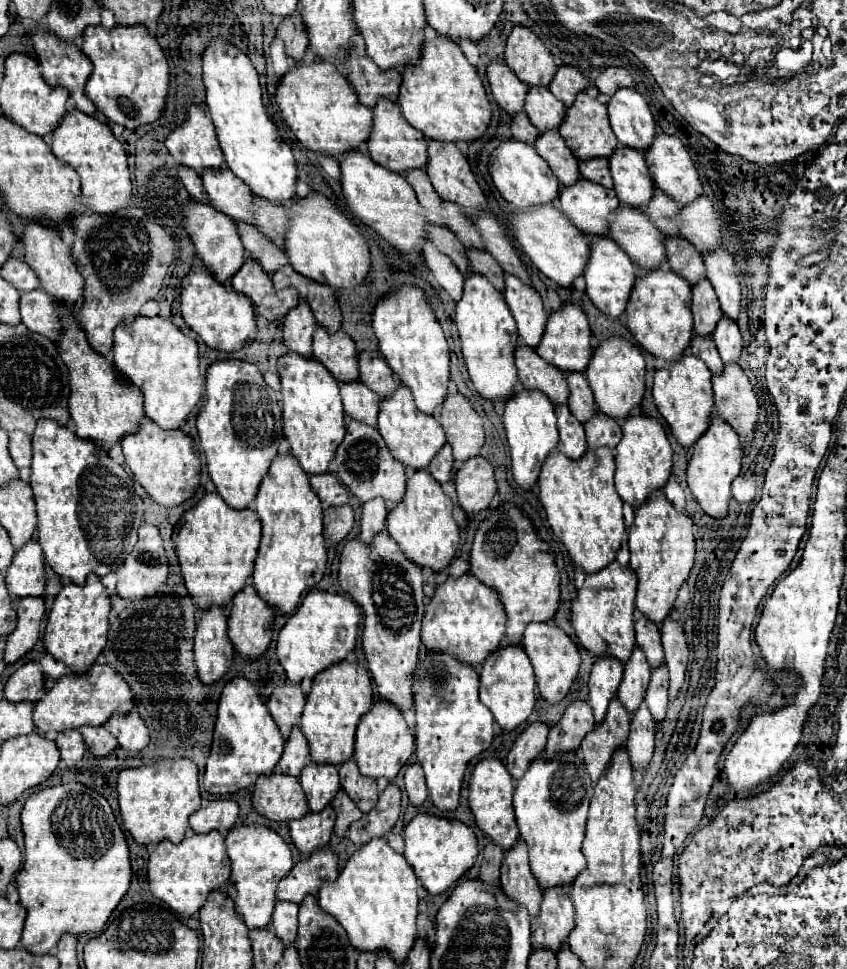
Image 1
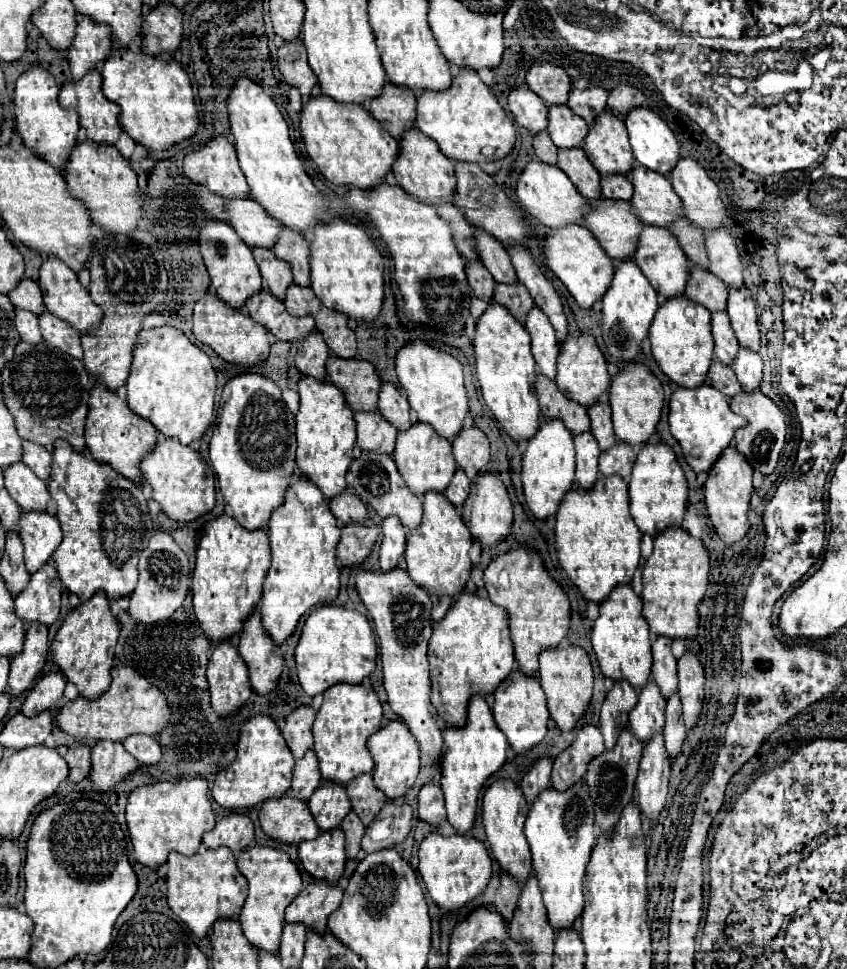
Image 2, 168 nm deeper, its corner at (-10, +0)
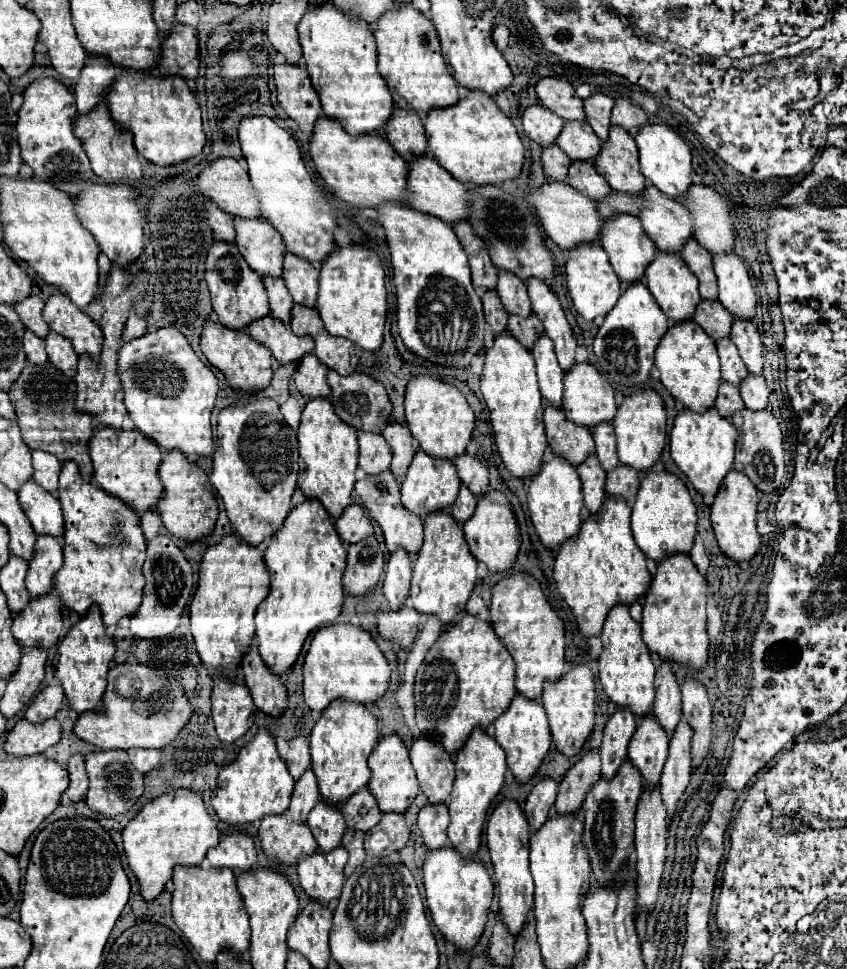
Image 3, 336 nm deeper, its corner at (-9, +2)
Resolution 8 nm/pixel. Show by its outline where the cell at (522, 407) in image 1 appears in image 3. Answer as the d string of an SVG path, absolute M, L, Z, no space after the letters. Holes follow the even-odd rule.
M553 454L549 462L541 464L539 472L529 478L529 492L527 492L527 502L529 502L529 514L533 520L533 526L541 538L541 542L557 550L567 538L575 536L581 526L581 508L583 508L583 498L581 498L581 482L577 476L577 470L573 464L569 464L563 456Z

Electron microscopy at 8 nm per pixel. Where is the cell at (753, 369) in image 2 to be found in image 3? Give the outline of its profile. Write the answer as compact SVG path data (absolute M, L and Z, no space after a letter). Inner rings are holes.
M749 374L739 384L739 388L741 388L741 398L745 402L745 408L765 408L767 406L769 388L761 374Z

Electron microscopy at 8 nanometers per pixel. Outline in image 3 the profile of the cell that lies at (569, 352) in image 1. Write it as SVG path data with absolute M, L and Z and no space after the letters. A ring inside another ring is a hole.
M577 362L571 372L565 372L565 390L563 390L563 410L569 416L569 420L577 422L577 424L585 424L589 428L593 428L599 422L605 420L613 420L617 404L615 404L615 396L613 396L613 388L607 380L603 380L601 372L591 364L591 362Z

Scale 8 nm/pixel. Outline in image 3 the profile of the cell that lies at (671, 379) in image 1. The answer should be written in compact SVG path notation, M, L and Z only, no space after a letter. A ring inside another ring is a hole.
M689 408L679 410L673 430L671 430L671 458L681 468L681 472L689 478L693 488L703 496L715 496L721 480L733 468L735 440L739 430L723 418L717 408L707 408L707 412L693 412Z

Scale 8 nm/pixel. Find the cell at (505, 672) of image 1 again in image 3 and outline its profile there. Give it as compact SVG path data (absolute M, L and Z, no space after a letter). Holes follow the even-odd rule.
M517 692L509 708L495 720L493 726L495 726L493 736L501 744L501 748L507 752L507 766L511 768L511 772L521 782L529 780L537 772L541 760L545 758L551 746L551 732L549 732L547 714L545 714L543 704L539 700L531 700Z

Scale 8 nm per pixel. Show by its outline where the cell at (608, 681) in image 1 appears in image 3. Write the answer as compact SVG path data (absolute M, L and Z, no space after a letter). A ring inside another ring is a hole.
M623 706L609 716L603 730L603 742L599 748L605 778L611 778L617 772L621 760L627 756L627 742L631 738L631 732L635 732L635 724L637 716Z

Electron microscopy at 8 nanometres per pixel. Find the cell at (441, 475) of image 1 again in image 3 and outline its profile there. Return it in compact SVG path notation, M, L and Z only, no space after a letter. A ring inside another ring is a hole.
M461 484L461 488L459 488L459 494L457 494L457 500L451 504L451 508L449 508L449 514L461 524L463 520L467 520L467 516L471 516L471 512L475 510L475 494L471 494L471 490L465 486L465 484Z

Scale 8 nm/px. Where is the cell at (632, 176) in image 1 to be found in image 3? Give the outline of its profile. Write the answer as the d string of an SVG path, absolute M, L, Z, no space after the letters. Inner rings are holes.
M651 184L643 190L641 198L643 206L639 220L645 234L657 244L657 248L679 252L683 242L693 234L691 212Z

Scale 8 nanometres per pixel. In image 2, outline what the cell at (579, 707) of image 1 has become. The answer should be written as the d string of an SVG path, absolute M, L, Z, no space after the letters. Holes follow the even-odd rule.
M586 724L578 730L578 738L574 740L574 744L554 760L554 770L550 778L552 786L556 790L568 790L568 786L580 782L586 774L588 762L600 752L604 752L600 728Z

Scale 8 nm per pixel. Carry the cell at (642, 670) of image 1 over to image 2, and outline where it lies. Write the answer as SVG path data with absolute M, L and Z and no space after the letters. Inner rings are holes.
M654 680L640 690L638 704L630 712L630 732L644 744L652 734L662 734L664 728L664 706L666 700L662 698Z

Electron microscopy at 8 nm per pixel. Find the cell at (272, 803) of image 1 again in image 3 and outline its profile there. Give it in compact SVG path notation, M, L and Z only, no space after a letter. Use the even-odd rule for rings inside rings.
M285 814L265 816L259 824L259 838L267 856L287 864L295 864L301 854L311 854L319 848L311 828L305 822L291 822Z

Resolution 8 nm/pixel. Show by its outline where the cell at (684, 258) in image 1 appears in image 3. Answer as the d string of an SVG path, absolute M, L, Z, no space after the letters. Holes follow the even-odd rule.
M701 300L695 308L693 320L705 328L705 332L713 338L719 340L723 336L729 336L731 332L731 324L733 324L733 316L727 308L723 308L723 304L719 300Z

